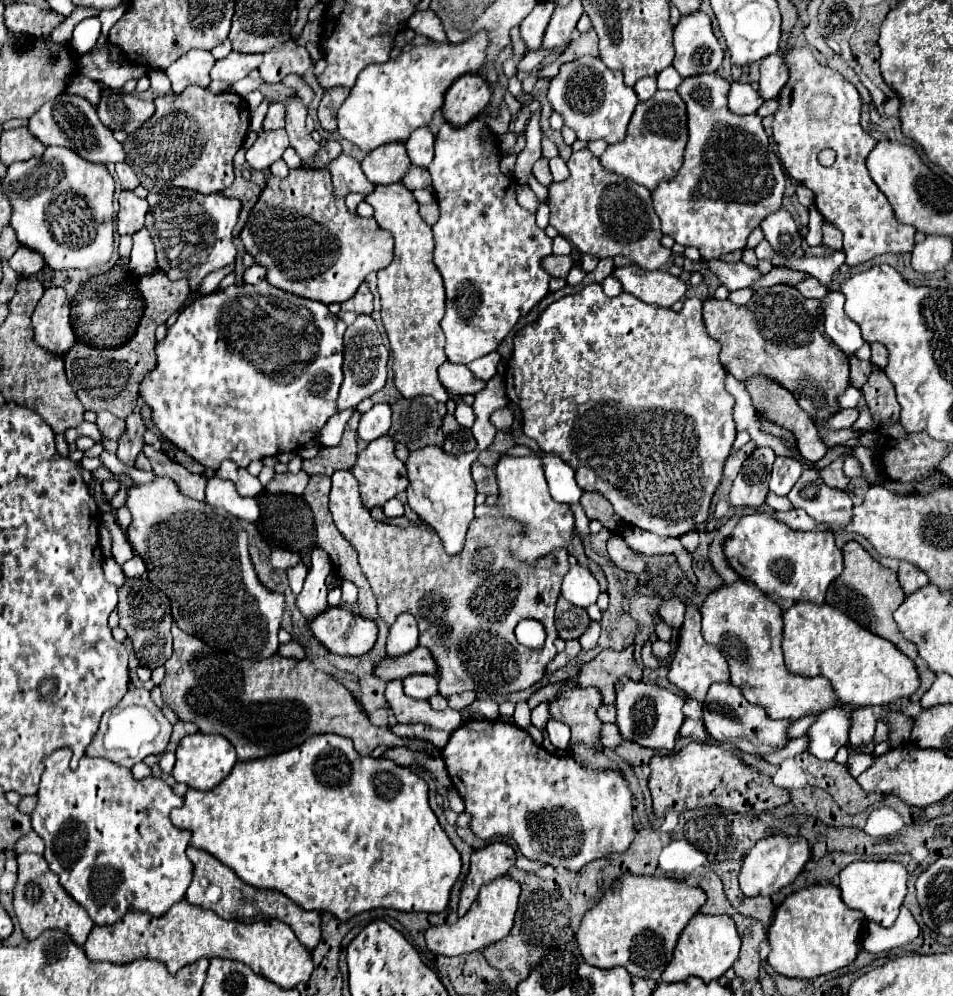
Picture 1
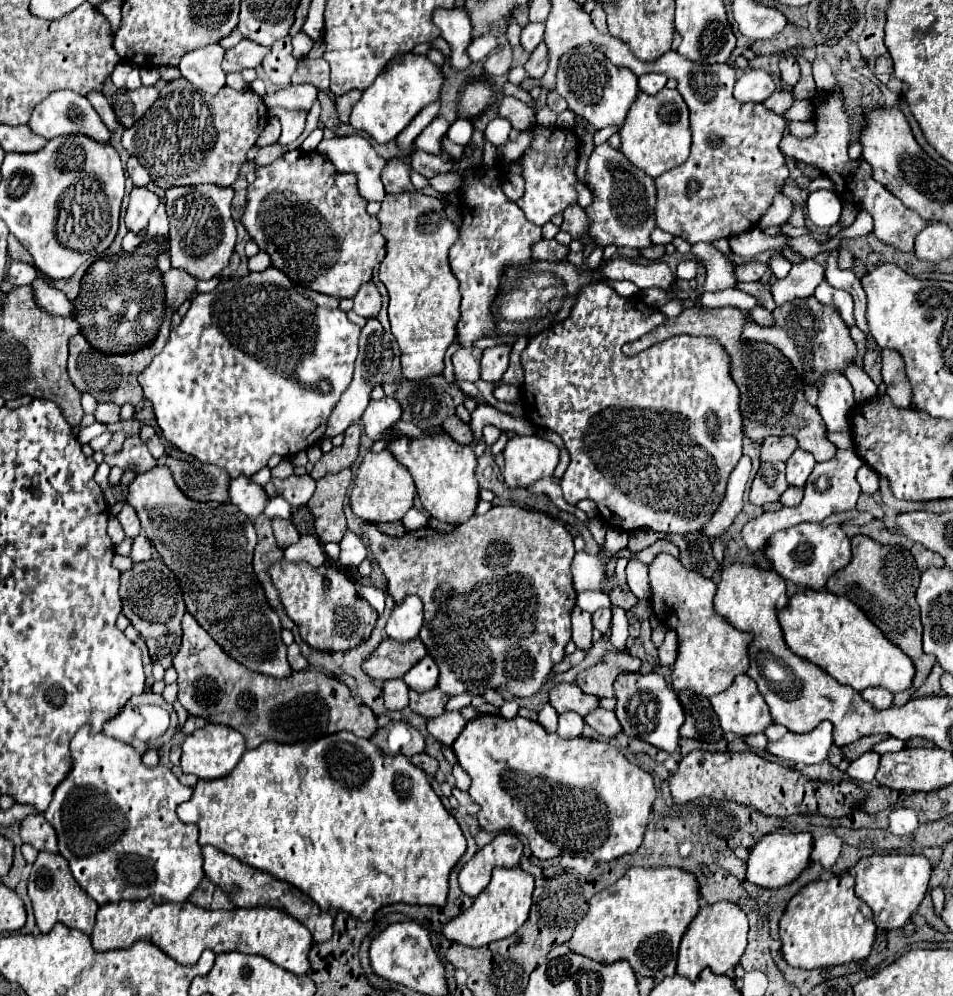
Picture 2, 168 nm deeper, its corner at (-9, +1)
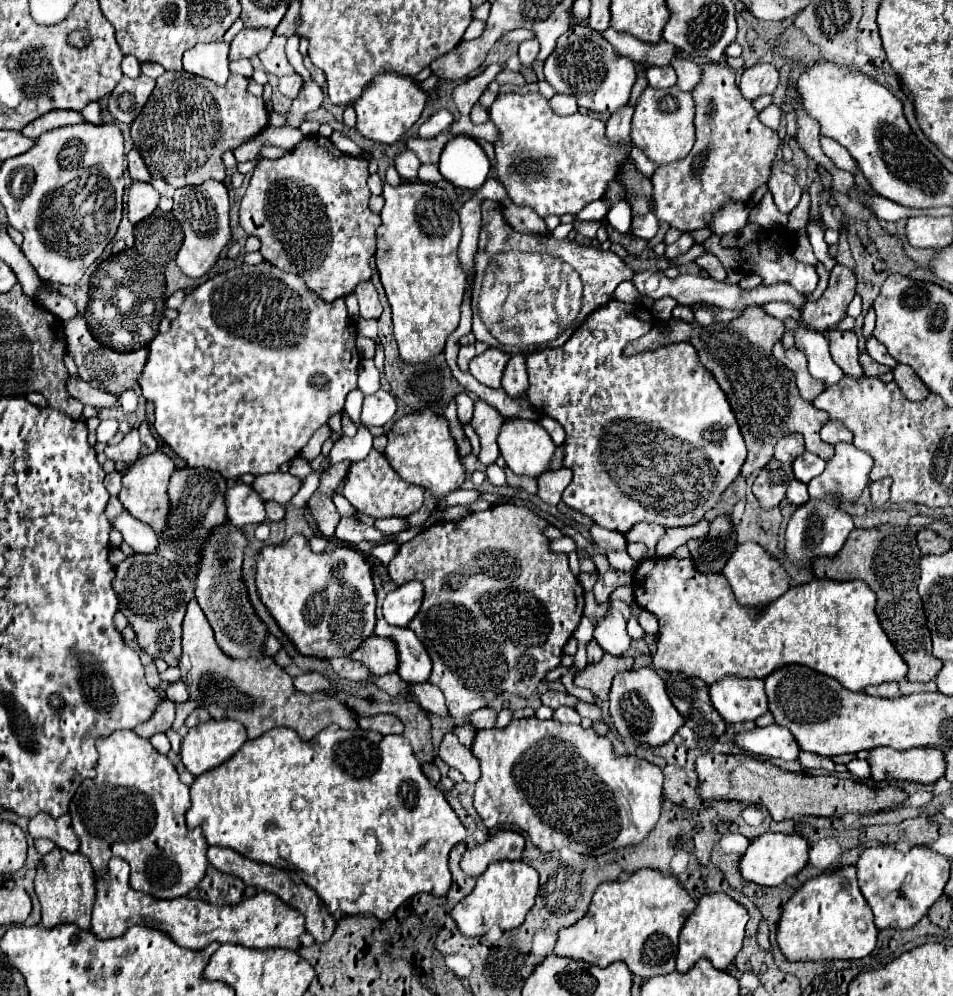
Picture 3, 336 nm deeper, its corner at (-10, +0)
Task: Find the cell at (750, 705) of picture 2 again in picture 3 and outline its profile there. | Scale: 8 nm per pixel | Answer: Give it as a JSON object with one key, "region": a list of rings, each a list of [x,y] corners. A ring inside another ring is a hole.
{"region":[[[728,678],[710,686],[710,700],[726,724],[758,720],[768,712],[762,680]]]}

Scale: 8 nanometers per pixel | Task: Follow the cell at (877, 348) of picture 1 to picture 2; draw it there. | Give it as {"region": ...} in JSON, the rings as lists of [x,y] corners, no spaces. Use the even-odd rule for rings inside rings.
{"region":[[[883,349],[883,381],[887,385],[887,395],[893,399],[899,407],[911,405],[911,383],[907,383],[905,363],[903,357],[897,351]]]}

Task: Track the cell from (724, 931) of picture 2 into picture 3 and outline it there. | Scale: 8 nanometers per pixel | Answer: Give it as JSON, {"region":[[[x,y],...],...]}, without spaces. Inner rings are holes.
{"region":[[[706,894],[698,900],[698,906],[694,914],[690,914],[690,920],[684,924],[680,932],[680,950],[676,958],[676,970],[688,972],[698,960],[706,958],[714,964],[718,970],[726,970],[728,964],[736,958],[736,954],[742,948],[744,940],[744,926],[748,922],[748,912],[742,904],[738,904],[728,894]]]}

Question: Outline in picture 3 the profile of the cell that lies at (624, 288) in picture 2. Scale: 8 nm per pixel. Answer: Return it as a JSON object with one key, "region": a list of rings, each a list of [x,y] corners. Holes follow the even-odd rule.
{"region":[[[622,282],[616,292],[614,292],[614,298],[622,300],[622,302],[638,302],[640,300],[640,292],[636,290],[636,286],[632,282]]]}

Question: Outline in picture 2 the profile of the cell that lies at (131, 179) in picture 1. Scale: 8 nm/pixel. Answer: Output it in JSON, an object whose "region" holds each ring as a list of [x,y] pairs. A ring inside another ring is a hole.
{"region":[[[135,157],[127,159],[127,173],[129,173],[129,177],[131,177],[131,181],[133,181],[135,187],[145,187],[151,181],[149,173],[141,167],[141,163]]]}

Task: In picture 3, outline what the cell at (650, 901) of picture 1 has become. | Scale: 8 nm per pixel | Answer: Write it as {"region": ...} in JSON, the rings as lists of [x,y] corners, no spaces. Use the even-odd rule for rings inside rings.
{"region":[[[642,868],[626,880],[600,884],[586,916],[558,934],[554,954],[584,960],[602,968],[622,960],[628,964],[632,974],[638,974],[644,980],[664,976],[676,970],[678,936],[694,908],[696,900],[674,876]]]}

